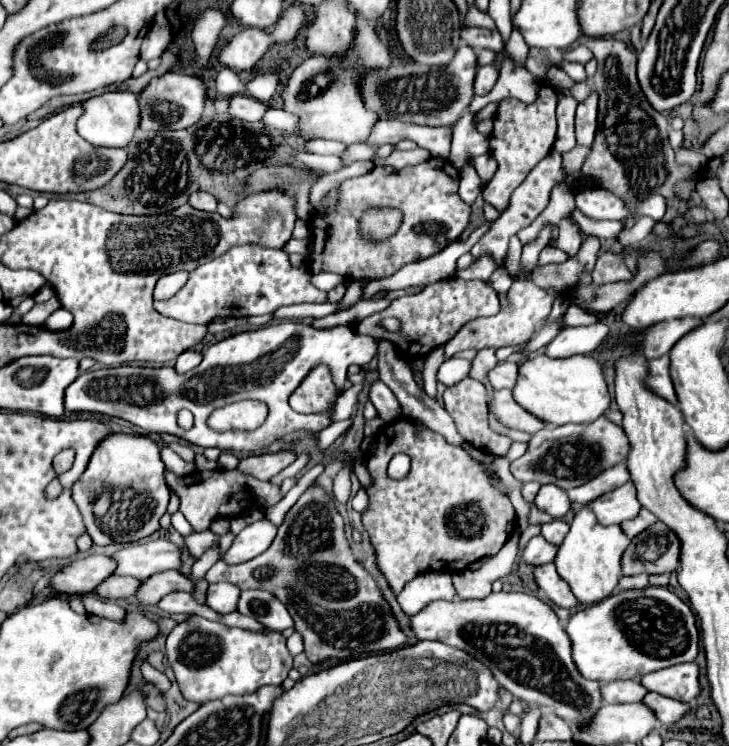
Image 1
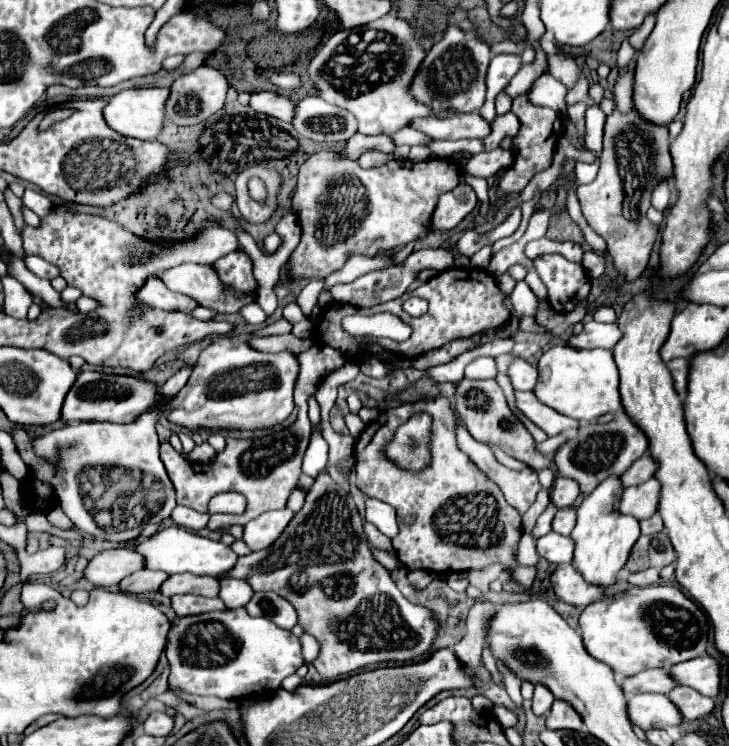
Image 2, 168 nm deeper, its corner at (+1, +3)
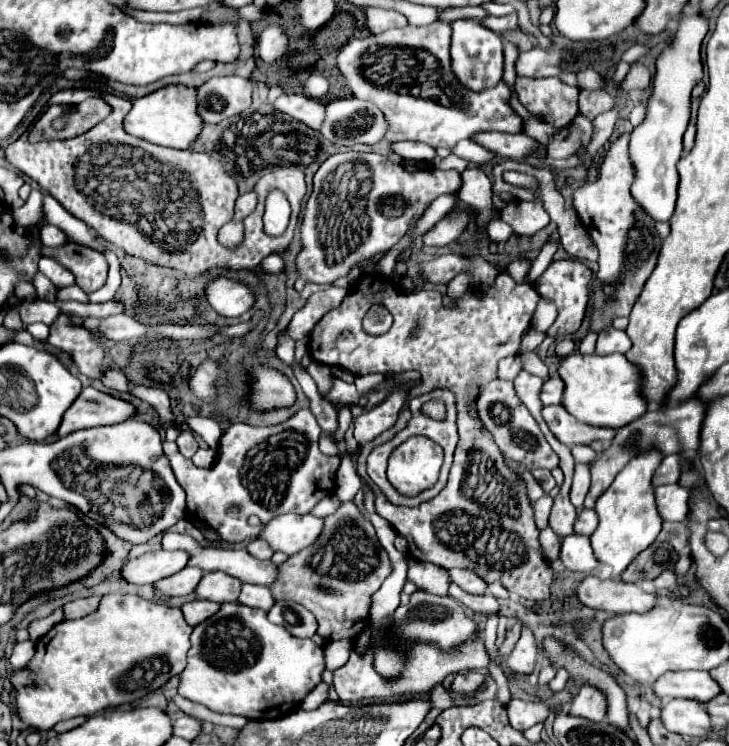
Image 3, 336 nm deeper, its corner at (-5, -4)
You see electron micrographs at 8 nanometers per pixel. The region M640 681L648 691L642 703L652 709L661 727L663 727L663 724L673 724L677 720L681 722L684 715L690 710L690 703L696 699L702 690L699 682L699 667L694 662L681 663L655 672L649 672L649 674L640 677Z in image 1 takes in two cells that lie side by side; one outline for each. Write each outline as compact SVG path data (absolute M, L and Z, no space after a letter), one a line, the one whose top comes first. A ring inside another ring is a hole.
M681 663L640 677L641 684L648 692L660 696L692 703L702 687L699 682L699 667L696 663Z
M655 692L645 694L642 703L646 704L649 709L652 709L661 727L663 727L663 724L673 724L677 720L681 722L684 715L690 710L690 703L672 700L672 698L660 696L660 694Z

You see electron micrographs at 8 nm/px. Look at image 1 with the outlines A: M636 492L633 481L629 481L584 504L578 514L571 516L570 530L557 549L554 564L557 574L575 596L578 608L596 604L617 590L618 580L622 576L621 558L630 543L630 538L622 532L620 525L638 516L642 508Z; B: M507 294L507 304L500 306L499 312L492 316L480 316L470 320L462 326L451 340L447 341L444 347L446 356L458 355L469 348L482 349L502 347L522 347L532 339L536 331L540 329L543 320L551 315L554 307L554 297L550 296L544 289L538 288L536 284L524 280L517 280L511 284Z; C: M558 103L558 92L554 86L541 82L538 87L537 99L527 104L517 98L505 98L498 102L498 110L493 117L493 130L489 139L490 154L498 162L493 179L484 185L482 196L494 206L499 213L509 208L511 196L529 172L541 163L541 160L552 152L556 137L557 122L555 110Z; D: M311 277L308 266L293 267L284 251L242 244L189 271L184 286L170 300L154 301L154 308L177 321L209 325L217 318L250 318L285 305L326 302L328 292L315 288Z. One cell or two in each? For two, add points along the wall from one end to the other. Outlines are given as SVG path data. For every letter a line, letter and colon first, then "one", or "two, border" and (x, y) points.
A: two, border (583, 507), (586, 507), (592, 513), (598, 523), (602, 525), (619, 525)
B: one
C: one
D: one

